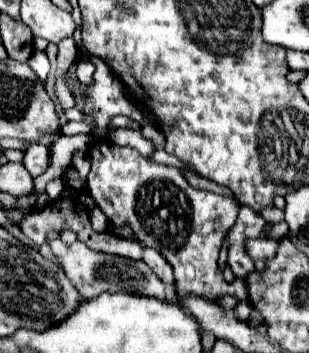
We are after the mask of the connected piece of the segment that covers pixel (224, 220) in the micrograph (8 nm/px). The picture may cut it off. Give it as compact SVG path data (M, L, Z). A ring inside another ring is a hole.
M98 141L90 147L90 163L88 193L112 225L130 223L146 247L162 253L174 269L178 297L196 295L216 301L220 295L232 295L246 299L242 279L226 283L222 273L218 273L218 251L224 233L236 221L240 209L234 197L194 189L176 167L156 165L132 147L120 147L110 141Z

